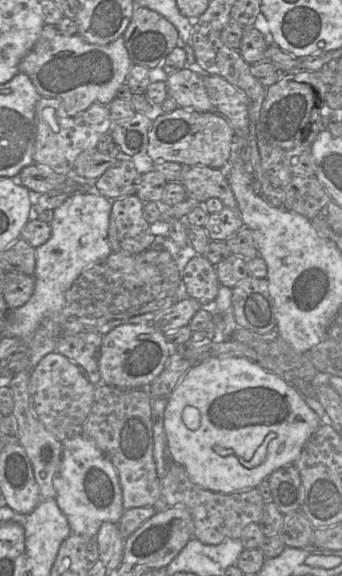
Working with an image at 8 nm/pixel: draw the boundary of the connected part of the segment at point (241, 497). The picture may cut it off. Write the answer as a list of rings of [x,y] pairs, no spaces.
[[[169,460],[169,470],[161,479],[161,496],[170,507],[186,507],[193,519],[194,535],[203,544],[217,545],[225,539],[240,539],[242,531],[250,523],[259,523],[264,500],[257,488],[244,489],[230,494],[215,493],[192,482],[186,470]]]

